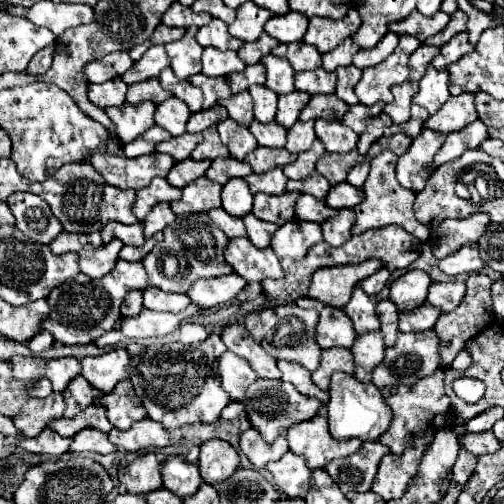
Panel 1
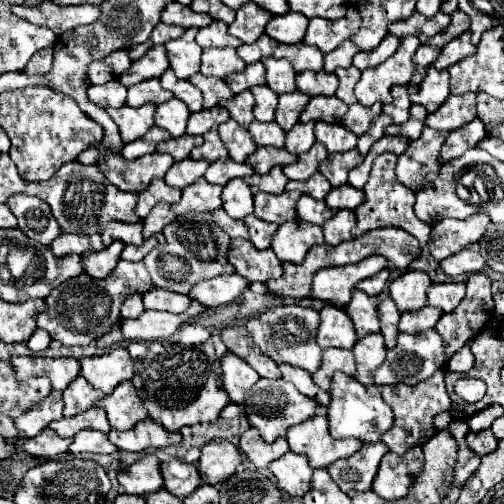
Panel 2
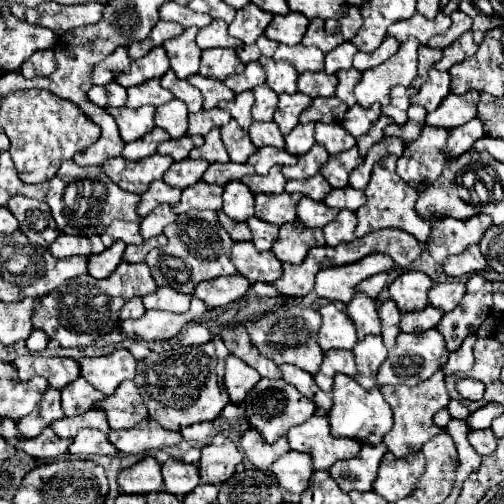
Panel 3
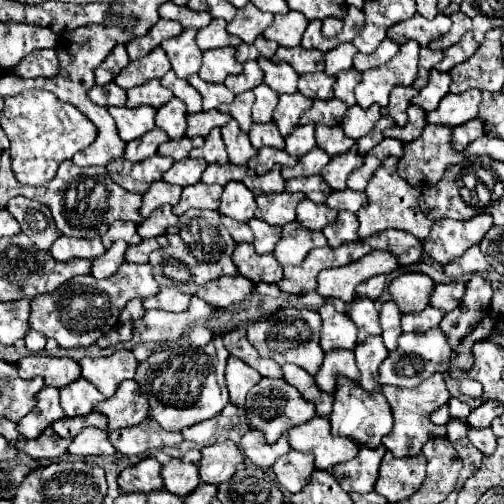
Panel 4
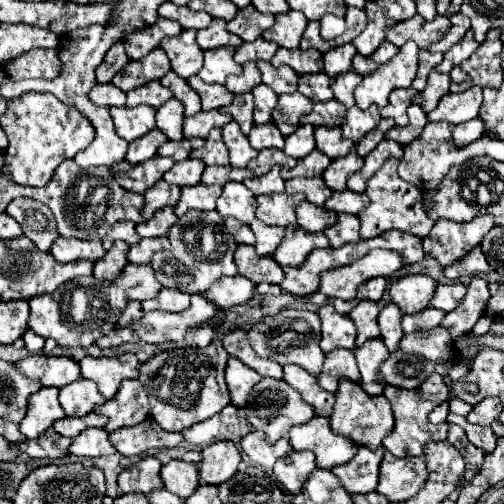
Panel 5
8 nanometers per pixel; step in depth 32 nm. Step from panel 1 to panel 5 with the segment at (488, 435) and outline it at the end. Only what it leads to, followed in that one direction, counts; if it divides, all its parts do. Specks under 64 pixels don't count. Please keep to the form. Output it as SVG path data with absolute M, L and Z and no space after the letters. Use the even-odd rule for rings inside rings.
M448 414L448 424L458 424L458 426L462 426L464 430L466 430L466 436L468 436L468 440L474 444L474 446L478 446L478 448L482 448L484 452L492 452L492 448L496 448L496 434L492 432L492 428L490 426L476 426L476 424L470 424L466 418L462 418L462 416L456 416L456 414Z

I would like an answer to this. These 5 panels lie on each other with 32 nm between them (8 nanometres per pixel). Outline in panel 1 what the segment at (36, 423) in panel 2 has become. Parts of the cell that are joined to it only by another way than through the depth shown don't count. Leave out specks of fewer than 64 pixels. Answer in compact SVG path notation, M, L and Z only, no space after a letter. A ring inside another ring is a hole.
M52 392L44 400L30 400L28 408L24 408L24 412L20 412L20 416L14 418L14 424L22 432L22 436L34 438L52 420L62 418L62 412L64 412L62 394L60 392Z

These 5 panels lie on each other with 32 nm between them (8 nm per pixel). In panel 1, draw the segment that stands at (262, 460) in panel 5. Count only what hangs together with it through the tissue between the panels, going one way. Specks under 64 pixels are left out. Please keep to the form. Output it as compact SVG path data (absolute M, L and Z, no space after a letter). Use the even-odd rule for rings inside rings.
M248 428L242 436L240 436L240 450L248 456L248 460L254 464L254 468L266 468L268 462L272 460L280 460L280 456L284 456L290 448L286 438L278 438L272 444L266 444L260 436L260 432L256 432L256 428Z

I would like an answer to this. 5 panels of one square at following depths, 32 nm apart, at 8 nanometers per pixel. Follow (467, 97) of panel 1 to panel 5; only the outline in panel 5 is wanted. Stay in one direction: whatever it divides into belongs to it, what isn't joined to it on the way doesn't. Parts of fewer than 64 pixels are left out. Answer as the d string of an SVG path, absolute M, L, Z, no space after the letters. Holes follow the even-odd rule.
M468 88L468 92L462 94L446 94L428 114L428 120L448 120L450 124L464 124L478 116L480 104L482 88Z

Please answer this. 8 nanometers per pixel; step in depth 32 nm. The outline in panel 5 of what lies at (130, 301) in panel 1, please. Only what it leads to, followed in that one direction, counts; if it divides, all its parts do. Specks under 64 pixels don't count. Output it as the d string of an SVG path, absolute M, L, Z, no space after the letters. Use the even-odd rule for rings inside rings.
M132 302L132 304L128 304L128 308L122 312L122 316L120 316L120 320L118 320L116 326L118 326L118 328L126 328L126 326L138 322L142 316L144 316L144 310L142 310L140 302Z

